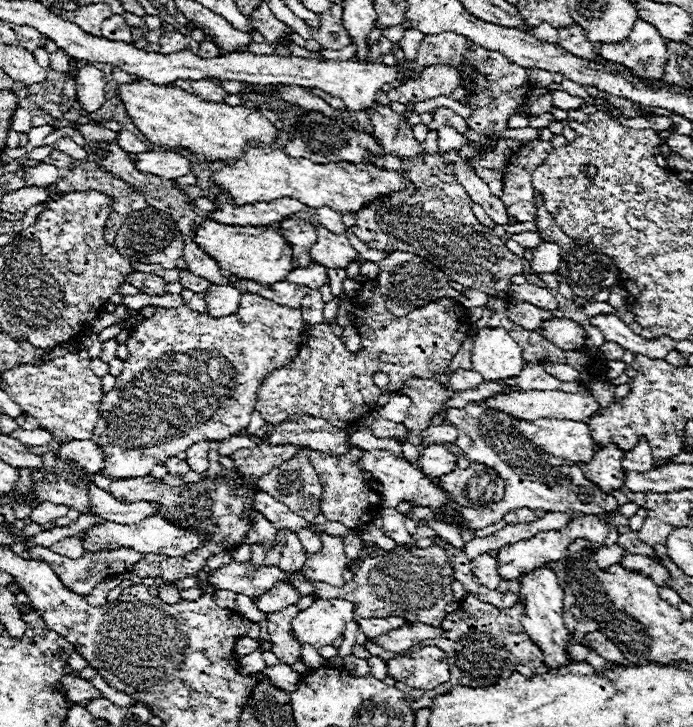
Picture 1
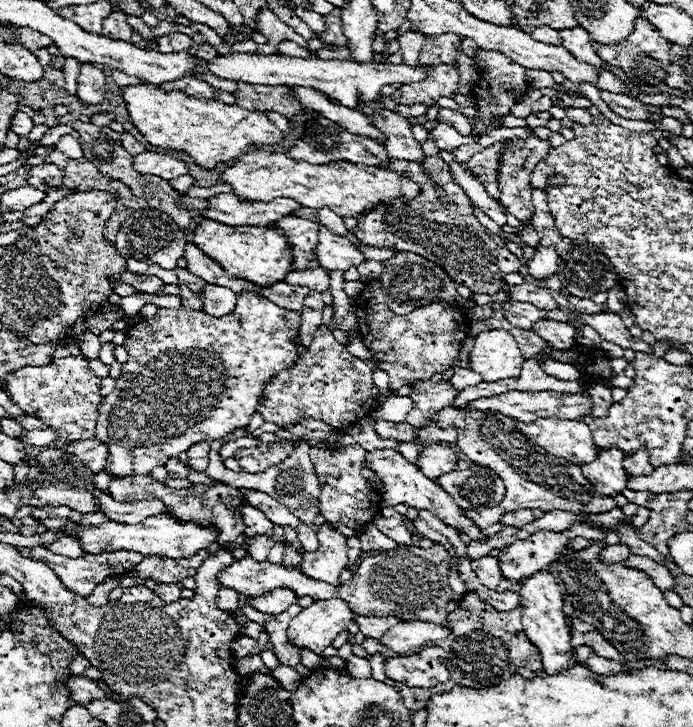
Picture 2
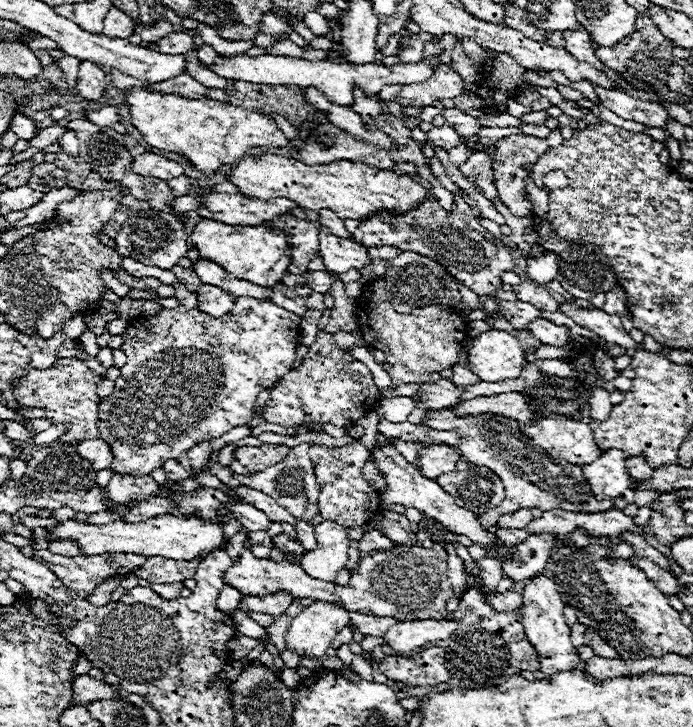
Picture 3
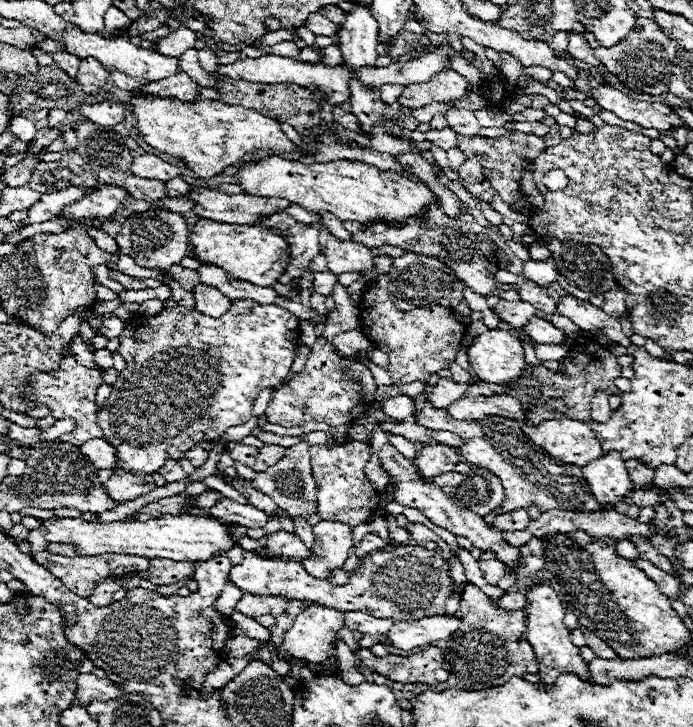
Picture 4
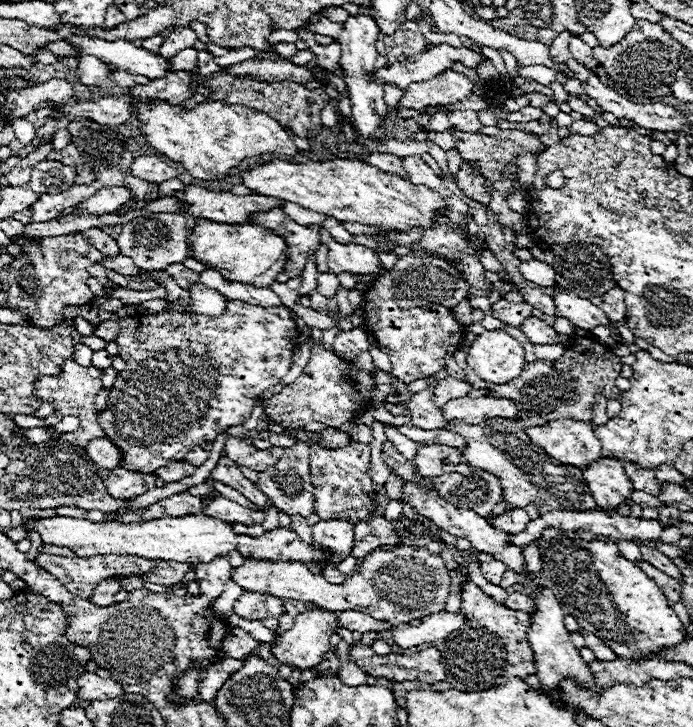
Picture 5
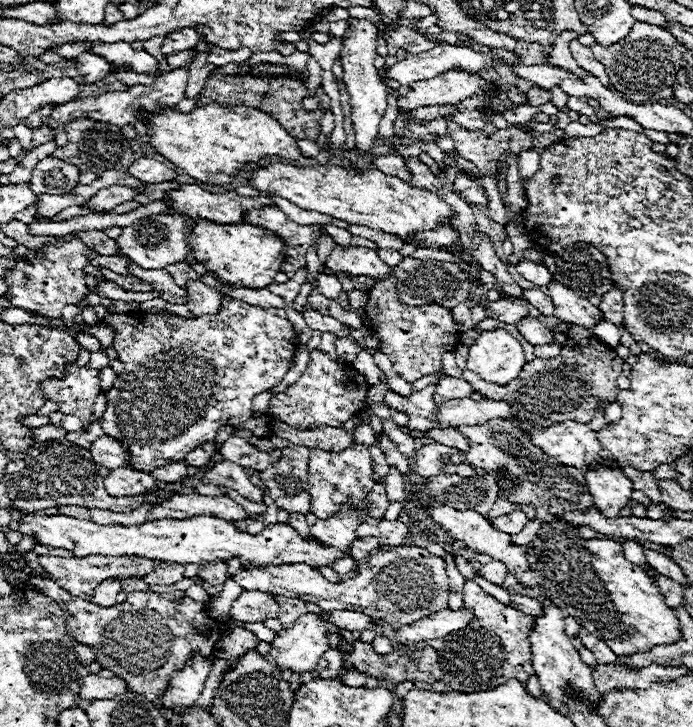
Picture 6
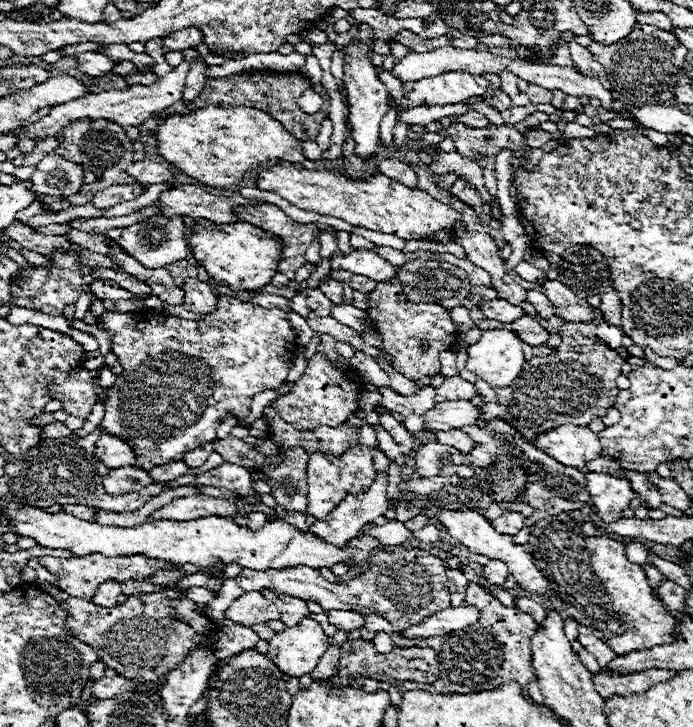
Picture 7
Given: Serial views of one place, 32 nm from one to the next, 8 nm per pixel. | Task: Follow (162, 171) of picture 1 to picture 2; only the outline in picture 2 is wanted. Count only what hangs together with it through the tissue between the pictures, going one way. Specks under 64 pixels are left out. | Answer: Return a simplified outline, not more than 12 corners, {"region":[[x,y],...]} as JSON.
{"region":[[168,154],[134,156],[138,174],[172,180],[186,174],[186,164]]}

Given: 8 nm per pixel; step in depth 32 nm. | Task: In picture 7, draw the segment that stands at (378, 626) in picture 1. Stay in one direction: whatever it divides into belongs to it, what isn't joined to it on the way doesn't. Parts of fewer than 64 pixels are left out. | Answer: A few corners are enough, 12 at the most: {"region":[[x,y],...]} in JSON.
{"region":[[330,610],[330,624],[350,632],[364,626],[362,616],[350,610]]}

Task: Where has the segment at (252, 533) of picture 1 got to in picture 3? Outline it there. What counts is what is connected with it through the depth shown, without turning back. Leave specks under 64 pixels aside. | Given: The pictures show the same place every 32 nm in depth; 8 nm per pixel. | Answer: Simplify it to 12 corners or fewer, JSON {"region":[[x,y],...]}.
{"region":[[224,504],[220,512],[236,518],[248,532],[266,530],[268,516],[250,504]]}

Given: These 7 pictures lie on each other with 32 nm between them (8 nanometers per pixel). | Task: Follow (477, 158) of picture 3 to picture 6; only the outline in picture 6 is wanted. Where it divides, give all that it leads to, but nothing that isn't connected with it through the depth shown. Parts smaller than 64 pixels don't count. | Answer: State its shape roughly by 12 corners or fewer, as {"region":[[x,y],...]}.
{"region":[[456,176],[454,192],[468,204],[486,206],[488,198],[474,180]]}

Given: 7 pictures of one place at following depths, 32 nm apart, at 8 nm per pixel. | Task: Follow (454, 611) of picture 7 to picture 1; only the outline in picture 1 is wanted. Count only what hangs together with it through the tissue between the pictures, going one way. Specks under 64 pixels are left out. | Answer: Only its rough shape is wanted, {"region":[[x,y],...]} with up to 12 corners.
{"region":[[424,622],[400,626],[372,642],[402,654],[444,630]]}

